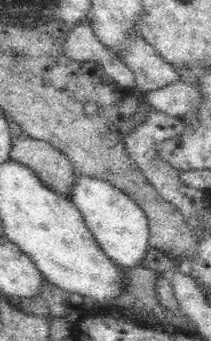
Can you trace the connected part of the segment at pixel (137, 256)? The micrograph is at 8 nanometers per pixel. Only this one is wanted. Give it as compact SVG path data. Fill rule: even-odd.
M78 175L74 191L72 191L72 205L82 213L88 229L92 231L96 243L100 249L118 265L122 267L140 267L144 263L148 251L150 251L150 221L144 209L134 203L132 197L128 197L124 191L112 187L110 183L102 179L92 179Z

